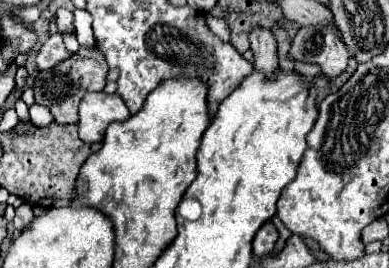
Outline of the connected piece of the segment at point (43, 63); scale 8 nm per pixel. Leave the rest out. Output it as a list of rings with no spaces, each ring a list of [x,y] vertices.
[[[54,33],[46,39],[46,43],[40,47],[38,55],[36,55],[36,65],[38,69],[52,69],[58,61],[66,59],[70,53],[66,51],[64,47],[64,41],[62,41],[62,35],[60,33]]]

